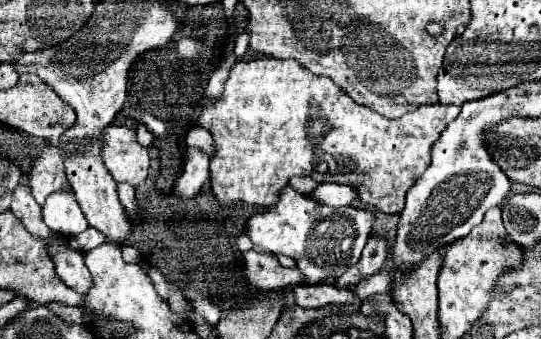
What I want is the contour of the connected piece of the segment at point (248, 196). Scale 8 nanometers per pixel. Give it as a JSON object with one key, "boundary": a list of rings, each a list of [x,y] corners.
{"boundary":[[[263,56],[233,66],[223,96],[215,104],[203,106],[197,124],[213,136],[215,154],[213,160],[209,160],[209,174],[213,194],[221,206],[231,206],[235,202],[263,208],[273,206],[291,176],[311,176],[319,184],[333,182],[353,186],[363,204],[371,204],[383,214],[399,214],[405,206],[407,190],[431,163],[433,142],[457,116],[459,106],[429,104],[397,120],[389,120],[357,104],[351,96],[345,96],[329,78],[313,76],[313,72],[301,68],[297,60]]]}

